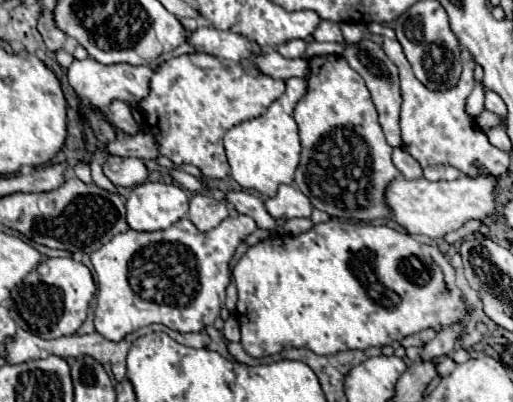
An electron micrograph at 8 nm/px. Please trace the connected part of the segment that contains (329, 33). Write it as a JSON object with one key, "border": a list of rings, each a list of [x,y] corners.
{"border":[[[321,21],[319,27],[313,31],[315,41],[331,41],[331,43],[343,43],[343,33],[337,23],[333,21]]]}

